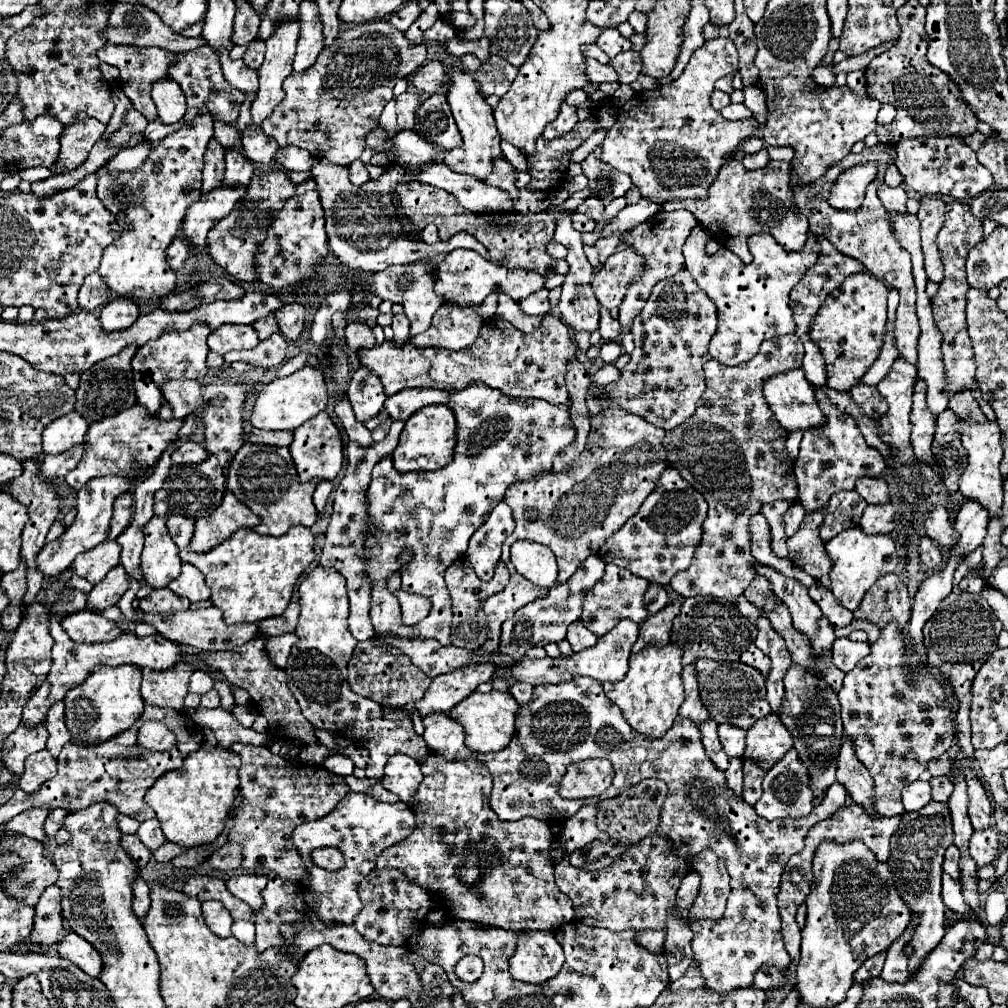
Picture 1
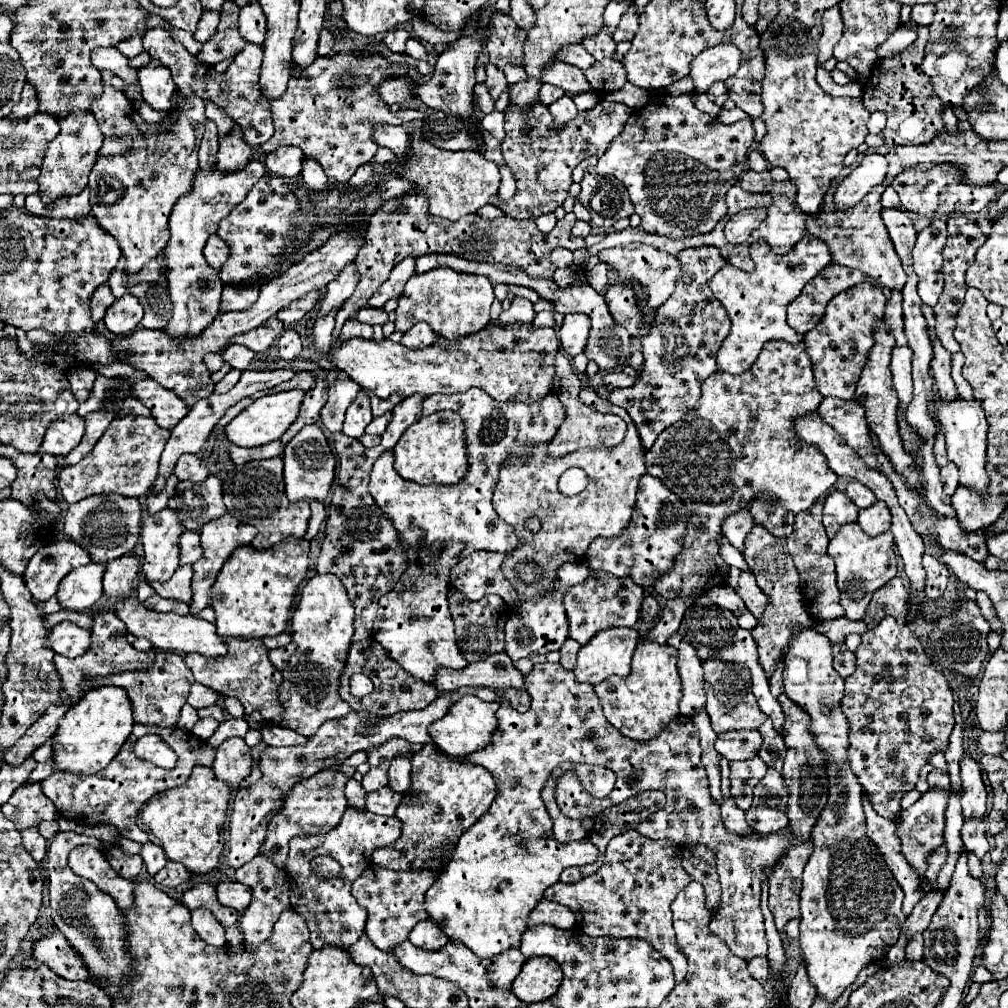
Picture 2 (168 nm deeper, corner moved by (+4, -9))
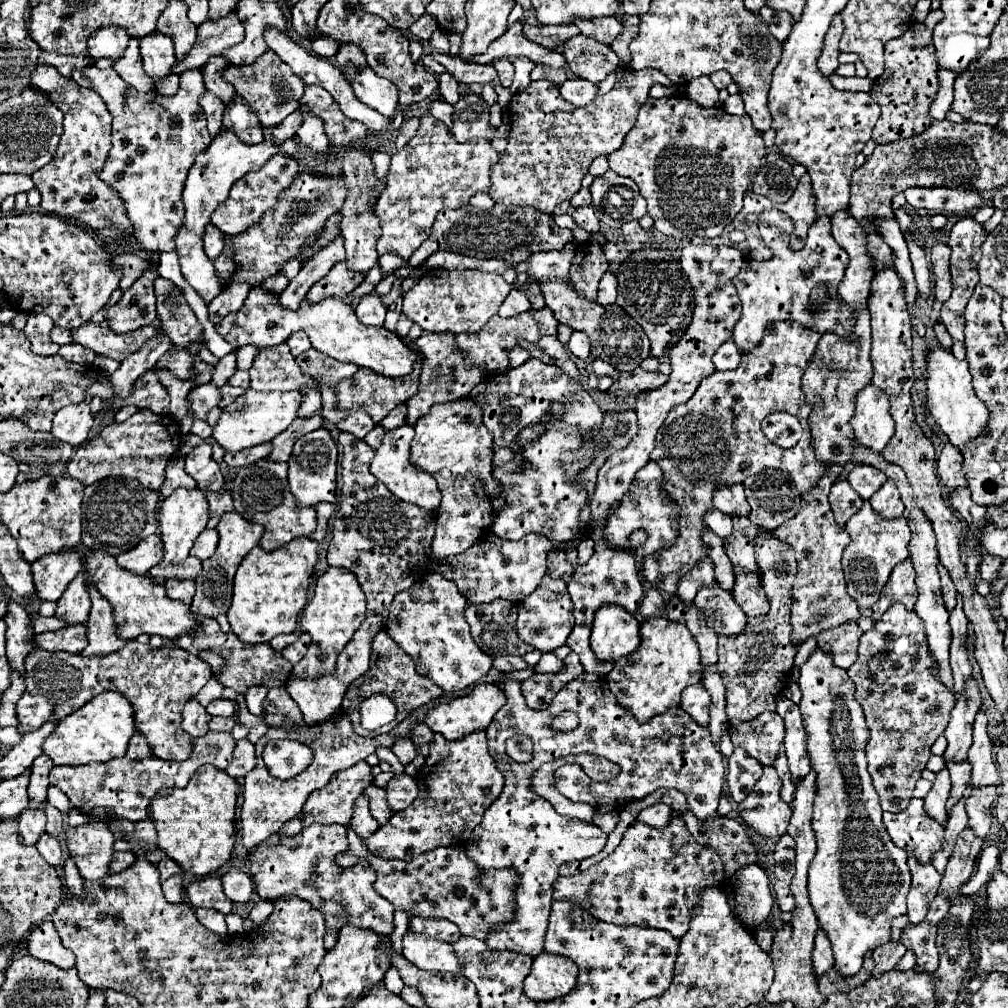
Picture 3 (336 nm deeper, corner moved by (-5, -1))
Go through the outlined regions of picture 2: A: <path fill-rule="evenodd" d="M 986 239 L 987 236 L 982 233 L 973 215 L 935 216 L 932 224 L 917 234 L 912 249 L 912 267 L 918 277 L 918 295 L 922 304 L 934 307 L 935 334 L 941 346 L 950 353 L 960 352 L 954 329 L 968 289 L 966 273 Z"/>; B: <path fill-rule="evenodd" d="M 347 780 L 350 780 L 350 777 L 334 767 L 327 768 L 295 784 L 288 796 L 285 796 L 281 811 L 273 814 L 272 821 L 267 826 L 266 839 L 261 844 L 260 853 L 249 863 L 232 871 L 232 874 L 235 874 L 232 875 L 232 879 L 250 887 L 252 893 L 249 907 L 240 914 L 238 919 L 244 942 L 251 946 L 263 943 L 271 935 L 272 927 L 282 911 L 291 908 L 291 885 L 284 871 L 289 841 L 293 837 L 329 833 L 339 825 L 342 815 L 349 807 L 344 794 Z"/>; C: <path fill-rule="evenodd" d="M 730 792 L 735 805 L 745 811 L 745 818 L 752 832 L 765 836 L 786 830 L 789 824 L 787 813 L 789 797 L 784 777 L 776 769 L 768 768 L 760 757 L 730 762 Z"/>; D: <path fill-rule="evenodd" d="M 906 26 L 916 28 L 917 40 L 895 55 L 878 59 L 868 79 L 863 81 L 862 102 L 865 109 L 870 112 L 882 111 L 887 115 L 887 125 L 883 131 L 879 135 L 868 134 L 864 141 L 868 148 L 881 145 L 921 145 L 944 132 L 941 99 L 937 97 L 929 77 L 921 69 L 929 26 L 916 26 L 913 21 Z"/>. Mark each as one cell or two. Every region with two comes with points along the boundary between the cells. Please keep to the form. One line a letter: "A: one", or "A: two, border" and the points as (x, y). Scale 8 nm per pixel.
A: two, border (945, 217), (945, 243), (941, 251), (943, 288), (934, 306)
B: two, border (260, 854), (264, 854), (278, 867), (283, 869)
C: two, border (768, 768), (752, 788), (751, 803), (744, 810)
D: one

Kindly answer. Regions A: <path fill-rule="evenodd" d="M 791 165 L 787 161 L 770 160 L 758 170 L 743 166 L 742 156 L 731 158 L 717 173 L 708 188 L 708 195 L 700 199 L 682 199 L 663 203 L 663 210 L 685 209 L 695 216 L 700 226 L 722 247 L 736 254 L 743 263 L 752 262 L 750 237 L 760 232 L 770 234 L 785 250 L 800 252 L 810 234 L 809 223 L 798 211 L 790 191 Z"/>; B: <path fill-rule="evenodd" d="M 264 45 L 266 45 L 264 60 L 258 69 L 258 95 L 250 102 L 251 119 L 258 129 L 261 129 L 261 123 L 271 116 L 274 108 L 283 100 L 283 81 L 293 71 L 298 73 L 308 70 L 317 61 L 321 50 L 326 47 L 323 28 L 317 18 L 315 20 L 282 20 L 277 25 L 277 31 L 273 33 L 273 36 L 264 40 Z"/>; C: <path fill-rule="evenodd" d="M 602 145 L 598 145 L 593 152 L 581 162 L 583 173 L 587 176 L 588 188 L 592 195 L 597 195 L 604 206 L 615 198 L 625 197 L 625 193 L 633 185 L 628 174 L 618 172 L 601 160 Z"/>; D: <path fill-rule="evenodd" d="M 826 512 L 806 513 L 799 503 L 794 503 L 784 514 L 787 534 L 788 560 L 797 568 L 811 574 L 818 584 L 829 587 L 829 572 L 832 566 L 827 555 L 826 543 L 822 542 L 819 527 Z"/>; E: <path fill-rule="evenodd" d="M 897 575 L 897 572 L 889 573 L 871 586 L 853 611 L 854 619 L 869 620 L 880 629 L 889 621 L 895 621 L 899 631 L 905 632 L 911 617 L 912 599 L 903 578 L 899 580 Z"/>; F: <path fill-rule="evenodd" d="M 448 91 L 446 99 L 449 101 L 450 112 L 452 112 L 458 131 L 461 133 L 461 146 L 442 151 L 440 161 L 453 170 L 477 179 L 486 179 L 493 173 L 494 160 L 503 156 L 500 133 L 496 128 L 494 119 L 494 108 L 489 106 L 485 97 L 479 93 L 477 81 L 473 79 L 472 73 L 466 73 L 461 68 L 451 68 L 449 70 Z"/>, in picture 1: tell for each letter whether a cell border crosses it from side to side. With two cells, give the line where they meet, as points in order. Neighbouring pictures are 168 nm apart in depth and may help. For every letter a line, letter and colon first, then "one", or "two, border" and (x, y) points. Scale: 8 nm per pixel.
A: one
B: two, border (298, 20), (298, 40), (294, 48), (294, 57), (291, 65), (293, 70)
C: one
D: two, border (806, 513), (796, 532), (788, 537)
E: one
F: one

